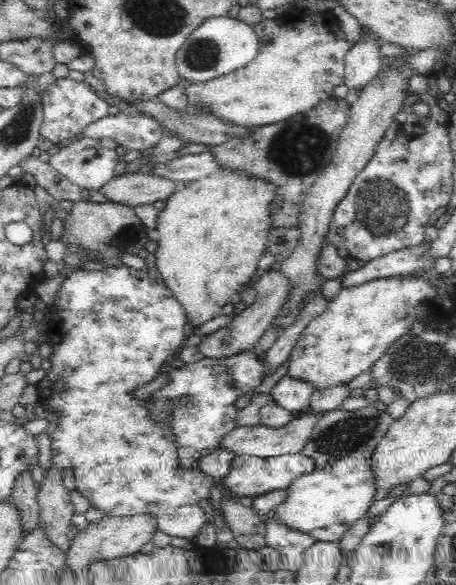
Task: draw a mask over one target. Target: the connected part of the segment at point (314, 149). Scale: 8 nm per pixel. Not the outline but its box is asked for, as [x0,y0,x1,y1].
[210,96,351,227]

